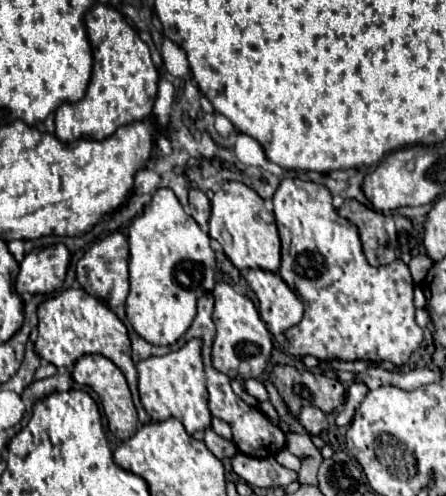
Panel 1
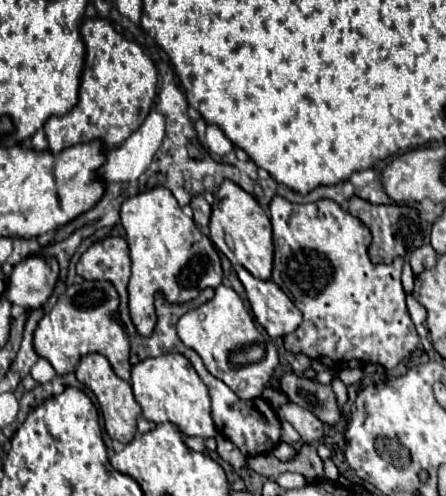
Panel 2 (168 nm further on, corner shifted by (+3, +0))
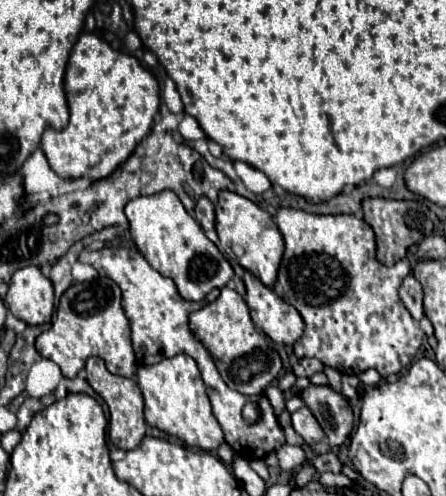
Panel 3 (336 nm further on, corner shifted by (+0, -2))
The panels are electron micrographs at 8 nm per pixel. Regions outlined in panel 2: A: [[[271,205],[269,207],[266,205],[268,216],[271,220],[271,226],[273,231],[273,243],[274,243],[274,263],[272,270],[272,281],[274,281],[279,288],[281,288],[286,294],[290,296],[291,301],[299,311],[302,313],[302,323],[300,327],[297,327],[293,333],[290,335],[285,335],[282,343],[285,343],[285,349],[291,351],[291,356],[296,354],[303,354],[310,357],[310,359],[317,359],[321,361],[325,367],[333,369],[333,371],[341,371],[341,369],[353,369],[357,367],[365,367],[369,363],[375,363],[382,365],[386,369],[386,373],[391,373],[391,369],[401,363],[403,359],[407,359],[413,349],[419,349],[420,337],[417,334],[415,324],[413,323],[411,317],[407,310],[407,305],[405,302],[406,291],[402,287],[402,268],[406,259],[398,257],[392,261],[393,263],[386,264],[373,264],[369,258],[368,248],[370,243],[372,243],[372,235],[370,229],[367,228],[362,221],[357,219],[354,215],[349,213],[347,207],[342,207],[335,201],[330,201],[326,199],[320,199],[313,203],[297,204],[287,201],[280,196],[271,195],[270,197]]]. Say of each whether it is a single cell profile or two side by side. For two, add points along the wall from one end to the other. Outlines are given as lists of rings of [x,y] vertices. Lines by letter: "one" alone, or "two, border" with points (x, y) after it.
A: one

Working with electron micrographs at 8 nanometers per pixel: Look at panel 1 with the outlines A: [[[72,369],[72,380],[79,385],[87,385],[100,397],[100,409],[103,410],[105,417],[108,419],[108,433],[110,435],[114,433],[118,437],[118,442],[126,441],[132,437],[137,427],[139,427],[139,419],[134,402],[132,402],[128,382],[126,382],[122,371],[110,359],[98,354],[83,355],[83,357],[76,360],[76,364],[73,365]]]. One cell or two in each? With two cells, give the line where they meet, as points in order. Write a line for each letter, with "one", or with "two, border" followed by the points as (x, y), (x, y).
A: one

